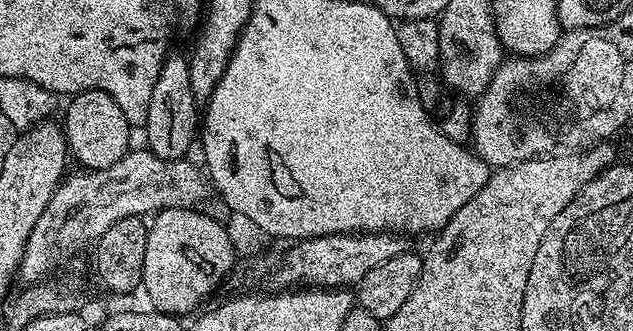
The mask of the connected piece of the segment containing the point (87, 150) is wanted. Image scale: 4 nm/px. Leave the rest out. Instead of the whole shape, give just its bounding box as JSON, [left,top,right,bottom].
[66,88,132,172]

